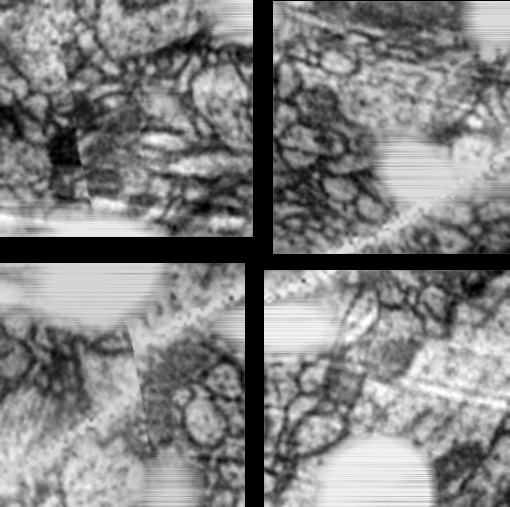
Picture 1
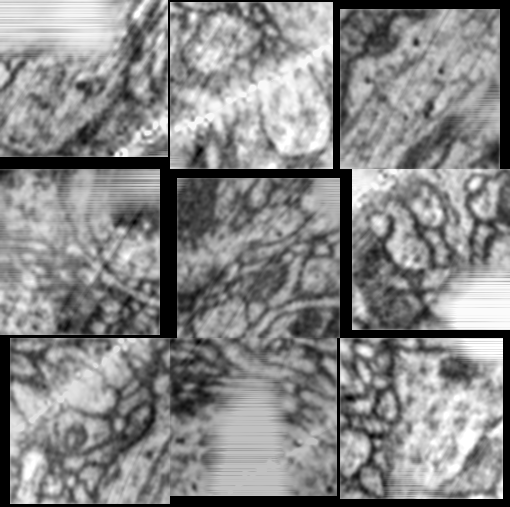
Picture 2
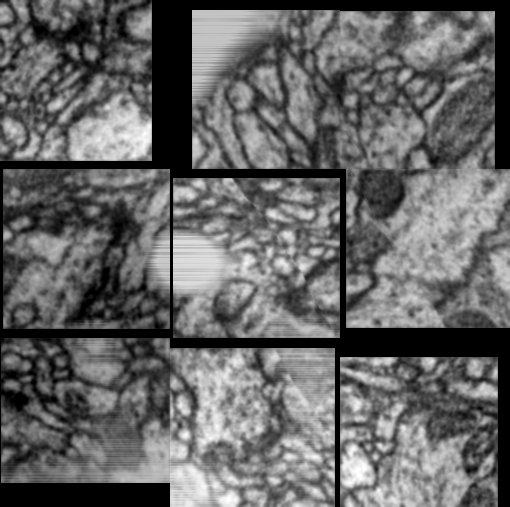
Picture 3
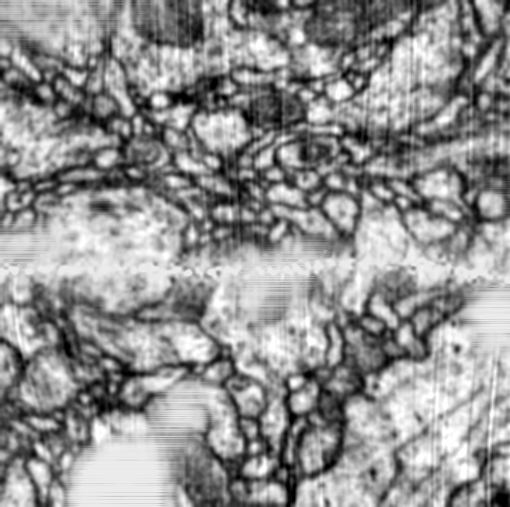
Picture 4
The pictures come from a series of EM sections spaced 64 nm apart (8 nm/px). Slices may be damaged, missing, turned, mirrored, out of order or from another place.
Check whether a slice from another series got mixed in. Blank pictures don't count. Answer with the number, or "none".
none

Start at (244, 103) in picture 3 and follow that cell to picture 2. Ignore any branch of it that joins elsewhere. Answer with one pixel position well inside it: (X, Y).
(380, 224)

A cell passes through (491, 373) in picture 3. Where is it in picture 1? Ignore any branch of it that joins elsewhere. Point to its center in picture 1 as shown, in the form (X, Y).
(165, 141)

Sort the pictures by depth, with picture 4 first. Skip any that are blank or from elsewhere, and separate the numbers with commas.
4, 2, 1, 3

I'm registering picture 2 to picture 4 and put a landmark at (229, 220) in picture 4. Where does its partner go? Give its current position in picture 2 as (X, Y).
(203, 385)

